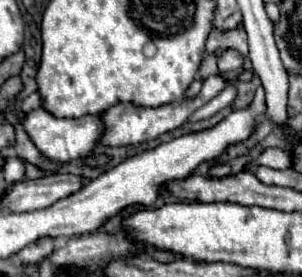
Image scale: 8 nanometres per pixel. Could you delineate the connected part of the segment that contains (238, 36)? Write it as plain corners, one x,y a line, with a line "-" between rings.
239,28
227,32
225,36
221,36
221,34
217,36
217,30
213,30
209,40
207,40
207,52
211,54
217,46
221,46
221,48
237,48
243,56
247,56
247,52
249,52
249,48
247,48
247,34
243,30
239,30

